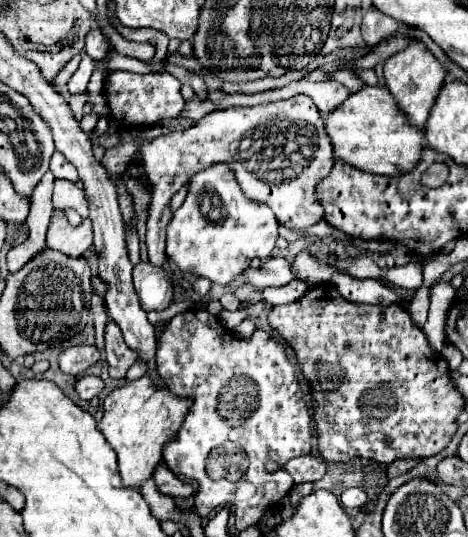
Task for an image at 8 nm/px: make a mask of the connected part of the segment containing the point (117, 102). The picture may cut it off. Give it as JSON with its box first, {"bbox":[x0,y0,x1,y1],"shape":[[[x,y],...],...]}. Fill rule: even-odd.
{"bbox":[104,71,186,129],"shape":[[[110,71],[104,83],[106,103],[110,107],[112,117],[124,129],[142,129],[148,125],[156,125],[164,119],[174,119],[182,113],[186,101],[180,93],[180,81],[170,73],[130,73],[130,71]]]}

